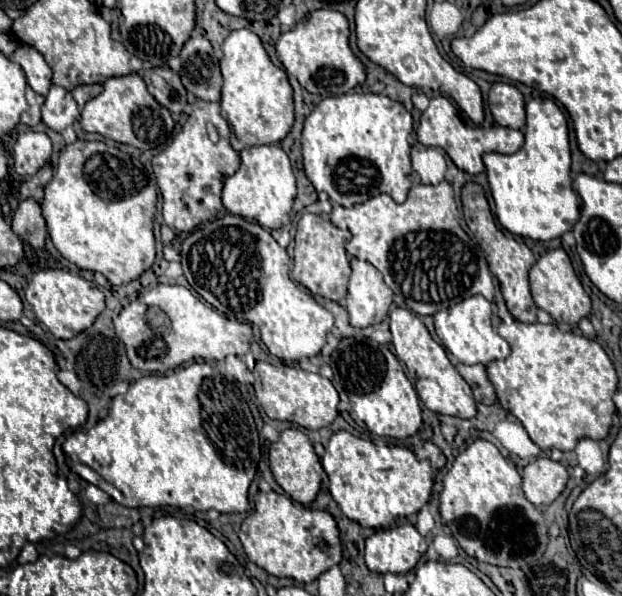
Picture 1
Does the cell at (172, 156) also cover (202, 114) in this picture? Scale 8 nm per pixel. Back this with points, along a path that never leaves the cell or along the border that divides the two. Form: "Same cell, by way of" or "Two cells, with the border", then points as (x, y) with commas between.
Same cell, by way of (189, 133)

